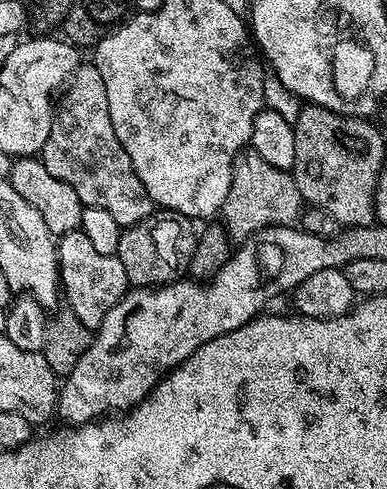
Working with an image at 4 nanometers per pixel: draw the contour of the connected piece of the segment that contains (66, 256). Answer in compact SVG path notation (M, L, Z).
M81 228L65 233L64 236L57 238L58 248L58 271L61 277L60 289L64 294L65 304L88 327L91 331L97 331L104 323L104 315L120 303L120 299L128 291L128 282L124 263L116 255L100 255L84 235Z

